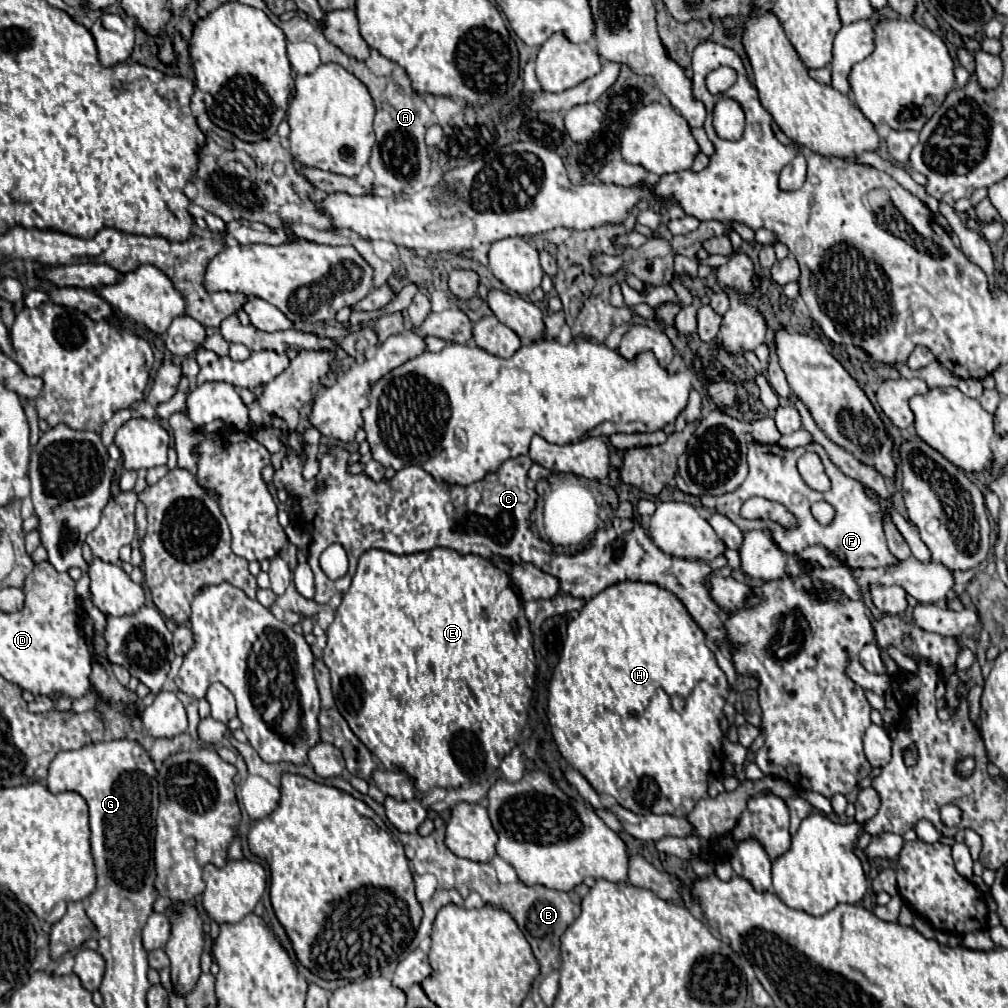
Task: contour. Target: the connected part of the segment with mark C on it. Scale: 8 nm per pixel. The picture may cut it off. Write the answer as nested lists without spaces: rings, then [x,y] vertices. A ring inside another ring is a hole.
[[[290,432],[288,452],[282,460],[282,468],[274,474],[274,486],[278,490],[286,488],[290,496],[296,498],[302,510],[298,516],[298,526],[312,536],[308,546],[308,564],[314,572],[314,602],[318,604],[328,604],[334,594],[344,594],[348,590],[358,558],[370,548],[382,548],[392,554],[414,554],[442,546],[460,554],[480,554],[490,560],[506,558],[512,564],[536,564],[544,572],[558,576],[564,594],[572,594],[584,600],[590,600],[608,586],[624,580],[652,582],[674,592],[712,642],[724,638],[726,634],[722,628],[726,612],[720,610],[718,604],[710,598],[710,588],[706,584],[706,576],[712,572],[712,568],[706,562],[664,554],[650,540],[648,532],[634,520],[624,520],[614,526],[614,538],[608,542],[594,538],[588,548],[572,556],[556,554],[550,544],[534,536],[530,524],[526,522],[530,520],[536,504],[536,490],[526,486],[526,474],[532,466],[528,456],[506,460],[494,474],[486,474],[482,482],[472,482],[470,486],[438,482],[422,466],[406,466],[398,470],[394,478],[374,482],[366,474],[350,474],[350,452],[344,446],[332,446],[320,458],[318,476],[304,480],[300,456],[302,444],[302,434]],[[318,482],[326,482],[324,492],[316,492]],[[334,542],[344,546],[350,560],[348,574],[338,580],[330,580],[318,564],[320,554]]]

